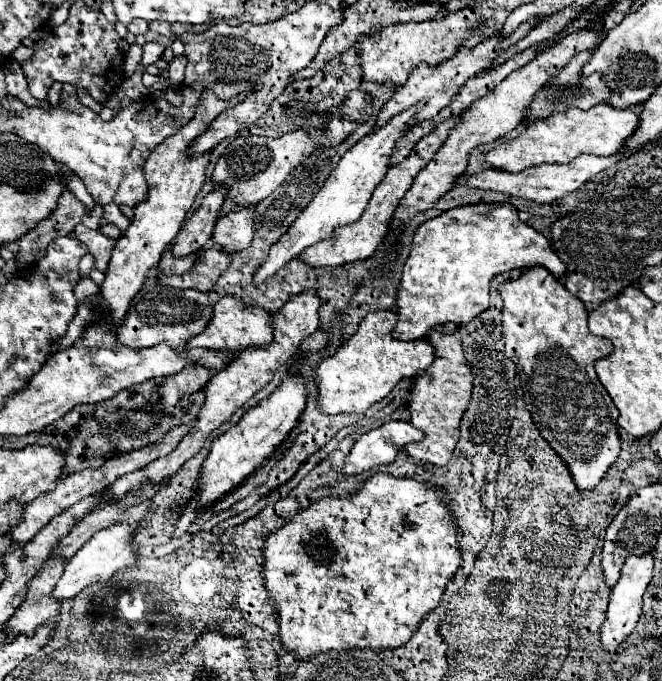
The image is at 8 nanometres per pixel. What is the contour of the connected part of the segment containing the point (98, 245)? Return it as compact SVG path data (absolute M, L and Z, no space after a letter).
M78 224L74 230L76 238L88 246L90 254L94 256L94 268L106 272L108 270L108 262L110 262L110 254L116 246L114 238L104 236L100 230L90 230L84 224Z

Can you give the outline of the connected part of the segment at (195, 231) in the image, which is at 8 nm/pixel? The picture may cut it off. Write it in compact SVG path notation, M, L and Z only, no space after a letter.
M218 186L202 200L200 208L184 222L174 244L170 246L172 254L186 256L202 250L208 244L212 230L216 226L216 220L220 218L220 208L224 200L226 200L226 186Z

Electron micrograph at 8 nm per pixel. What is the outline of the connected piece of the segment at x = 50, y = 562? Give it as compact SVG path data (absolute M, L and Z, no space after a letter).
M60 556L46 560L42 574L38 574L38 578L34 578L34 582L30 584L26 600L10 618L10 622L6 626L8 634L18 630L20 634L30 636L30 634L34 634L34 630L42 622L46 622L46 618L60 612L62 604L52 596L52 592L54 592L54 586L64 572L64 564L66 562Z

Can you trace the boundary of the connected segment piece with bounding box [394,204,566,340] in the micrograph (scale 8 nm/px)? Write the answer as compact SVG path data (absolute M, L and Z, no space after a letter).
M510 204L460 206L424 222L414 236L398 290L398 324L394 338L420 340L444 322L468 324L490 306L490 280L496 274L544 266L556 278L566 276L566 264L556 256L546 236L526 226Z

